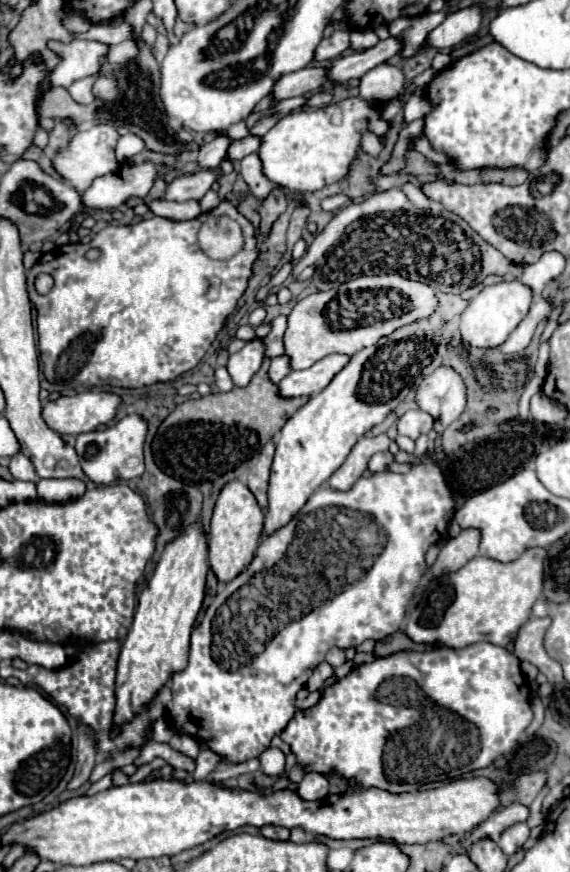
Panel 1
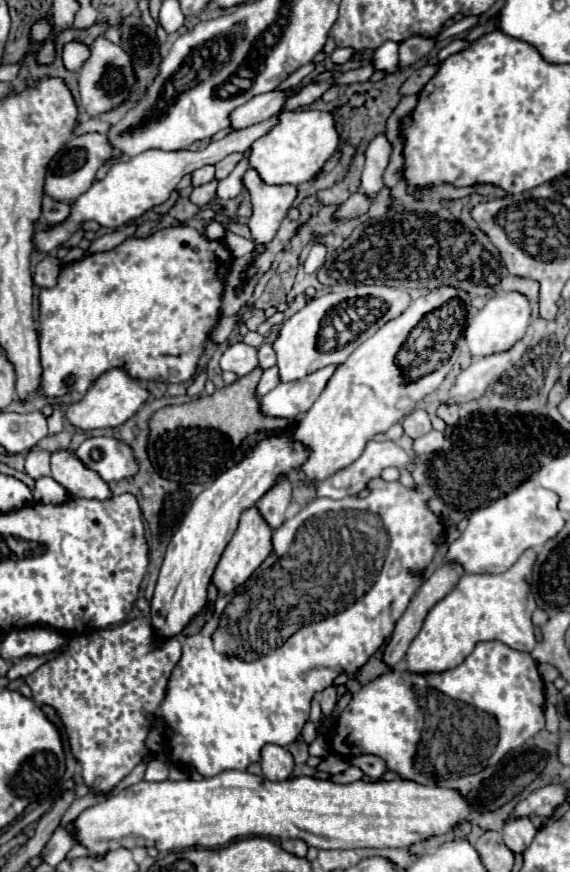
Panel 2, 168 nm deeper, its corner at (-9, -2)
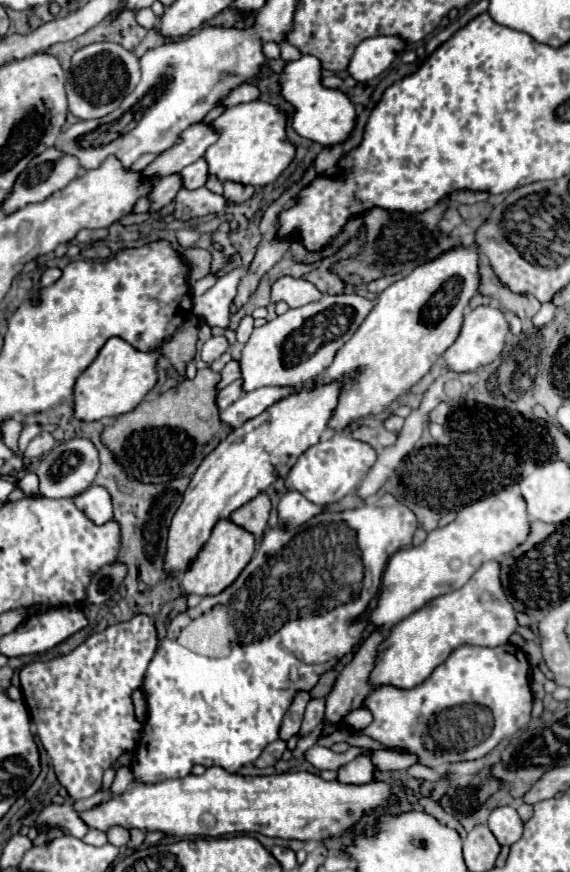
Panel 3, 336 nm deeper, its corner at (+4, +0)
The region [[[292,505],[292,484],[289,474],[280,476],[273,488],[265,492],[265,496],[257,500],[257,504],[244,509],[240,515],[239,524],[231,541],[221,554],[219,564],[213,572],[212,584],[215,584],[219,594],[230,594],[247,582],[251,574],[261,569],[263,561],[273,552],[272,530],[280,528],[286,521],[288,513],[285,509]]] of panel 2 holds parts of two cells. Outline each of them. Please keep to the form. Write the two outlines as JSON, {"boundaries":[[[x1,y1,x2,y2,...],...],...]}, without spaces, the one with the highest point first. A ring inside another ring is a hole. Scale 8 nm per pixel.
{"boundaries":[[[289,474,280,476,273,488,265,492,265,496,257,500,254,505,259,509,263,519,270,525,271,530,280,528,281,524,286,521,288,513,285,509,289,503,292,505,292,484]],[[257,507,244,509,240,515,239,524,231,541,221,554,219,564,213,572,212,584,215,584,219,594,230,594,247,582,251,574,261,569,263,561,273,552,272,530,269,523,263,519]]]}

